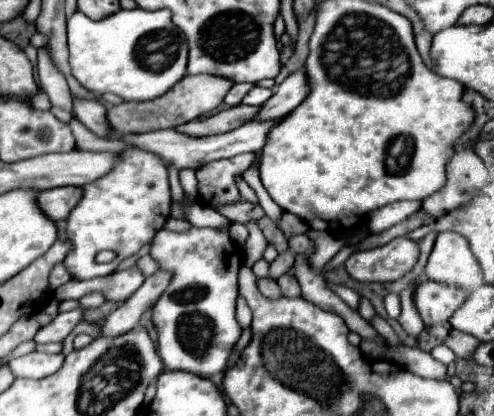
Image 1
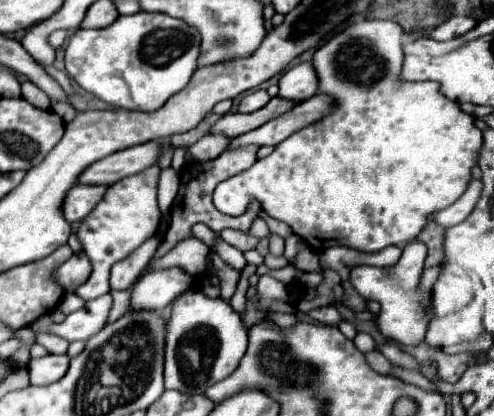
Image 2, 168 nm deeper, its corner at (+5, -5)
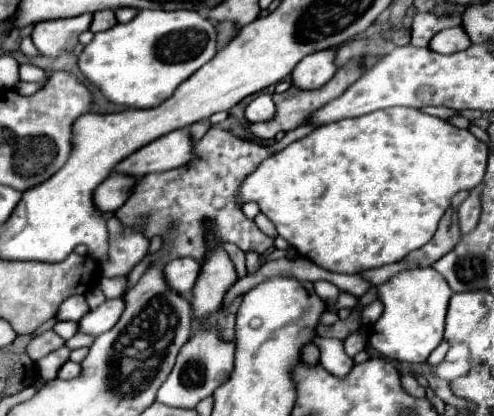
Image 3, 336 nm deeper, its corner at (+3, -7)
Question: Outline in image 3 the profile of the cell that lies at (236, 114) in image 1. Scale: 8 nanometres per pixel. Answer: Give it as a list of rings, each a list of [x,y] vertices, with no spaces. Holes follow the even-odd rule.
[[[353,65],[353,67],[343,67],[343,69],[339,69],[335,75],[333,75],[333,79],[327,83],[327,85],[323,85],[321,89],[315,89],[315,91],[301,91],[301,89],[295,89],[295,87],[291,87],[289,91],[285,91],[285,93],[281,93],[281,95],[273,95],[273,101],[277,103],[277,113],[275,113],[275,117],[273,119],[269,119],[269,121],[265,121],[265,123],[249,123],[249,133],[253,133],[255,137],[259,137],[259,139],[273,139],[277,133],[281,133],[281,131],[291,131],[291,129],[295,129],[297,125],[301,125],[301,123],[305,123],[307,119],[309,119],[309,115],[313,113],[313,111],[317,111],[319,107],[323,107],[325,103],[329,103],[331,99],[335,99],[337,95],[341,95],[341,91],[345,91],[345,87],[349,87],[353,81],[357,81],[361,75],[363,75],[363,71],[365,71],[365,67],[363,65]]]

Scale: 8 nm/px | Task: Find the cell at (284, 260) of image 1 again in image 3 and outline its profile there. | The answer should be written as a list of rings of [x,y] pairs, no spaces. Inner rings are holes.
[[[259,213],[259,215],[255,217],[255,223],[257,223],[257,227],[259,227],[259,229],[261,229],[265,235],[269,235],[269,237],[273,237],[273,239],[277,237],[275,225],[273,225],[273,223],[271,223],[271,221],[269,221],[269,219],[263,215],[263,213]]]

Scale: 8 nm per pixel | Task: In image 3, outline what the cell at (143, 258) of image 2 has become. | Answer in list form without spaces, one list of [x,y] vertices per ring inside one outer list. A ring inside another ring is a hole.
[[[111,217],[107,221],[109,229],[109,257],[99,265],[103,277],[127,277],[129,271],[147,255],[149,239],[141,233],[123,235],[123,225],[119,219]]]

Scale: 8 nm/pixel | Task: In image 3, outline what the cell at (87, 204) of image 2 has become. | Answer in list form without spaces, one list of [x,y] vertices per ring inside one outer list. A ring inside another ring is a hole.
[[[113,173],[111,177],[107,177],[93,193],[93,203],[101,213],[115,213],[117,207],[121,207],[125,203],[125,199],[129,199],[131,189],[135,185],[135,179],[129,175],[119,175]]]

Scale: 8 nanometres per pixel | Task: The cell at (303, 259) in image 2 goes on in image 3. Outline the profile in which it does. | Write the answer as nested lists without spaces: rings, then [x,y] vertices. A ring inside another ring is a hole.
[[[315,281],[313,285],[315,285],[315,293],[317,293],[319,297],[323,297],[323,299],[329,301],[329,307],[335,305],[337,295],[339,295],[339,289],[337,289],[333,283],[329,283],[329,281]]]

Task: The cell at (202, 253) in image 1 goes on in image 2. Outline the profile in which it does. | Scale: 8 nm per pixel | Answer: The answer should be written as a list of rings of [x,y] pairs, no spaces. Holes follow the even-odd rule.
[[[185,291],[173,301],[165,339],[165,389],[203,395],[207,387],[229,377],[247,351],[247,329],[223,299],[209,299],[201,291]]]

